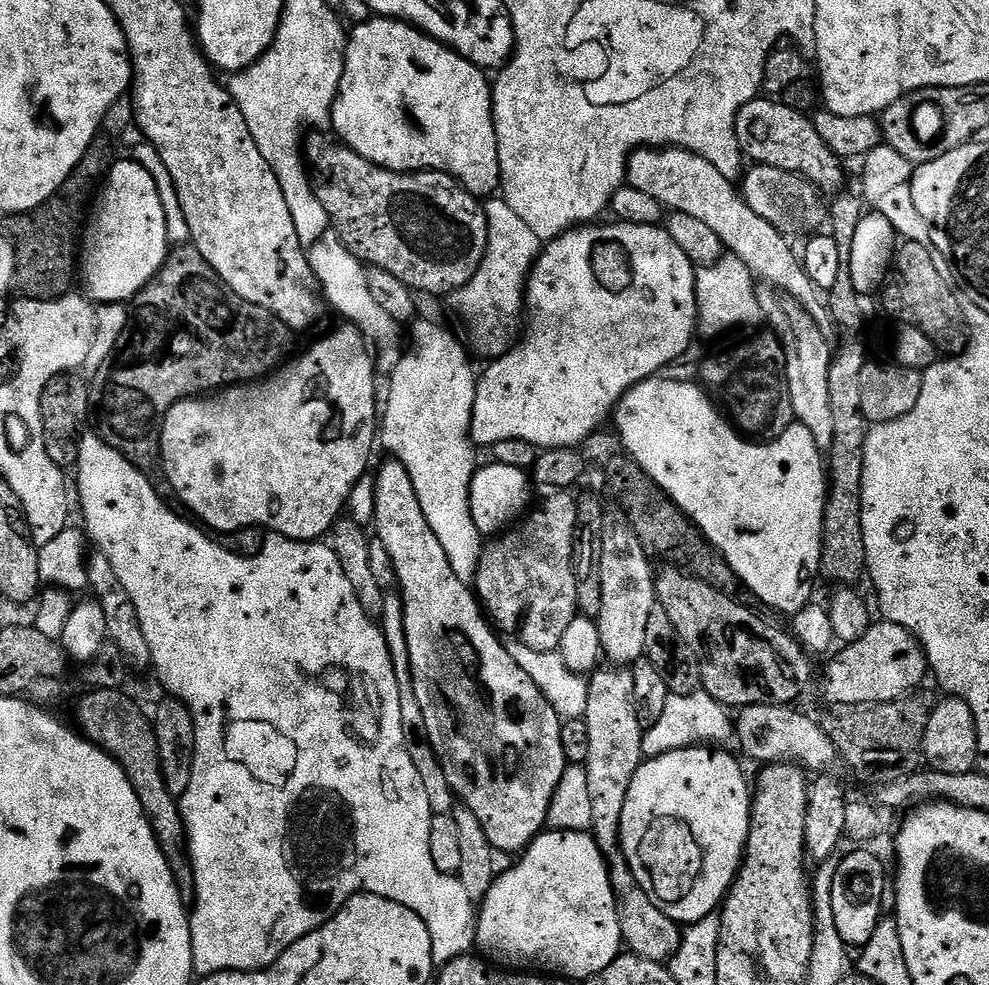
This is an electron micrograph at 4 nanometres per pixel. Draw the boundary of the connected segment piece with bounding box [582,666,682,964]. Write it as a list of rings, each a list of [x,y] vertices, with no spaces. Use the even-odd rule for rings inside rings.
[[[604,666],[591,673],[582,719],[586,722],[586,730],[590,730],[590,754],[583,765],[589,783],[593,819],[590,834],[596,839],[600,853],[608,863],[620,939],[631,955],[641,956],[655,964],[664,964],[671,961],[672,955],[678,950],[681,925],[669,918],[654,897],[638,886],[620,850],[620,823],[622,809],[626,807],[626,794],[630,794],[630,782],[634,782],[634,774],[645,759],[642,750],[645,729],[640,727],[638,714],[634,710],[634,678],[627,667]]]

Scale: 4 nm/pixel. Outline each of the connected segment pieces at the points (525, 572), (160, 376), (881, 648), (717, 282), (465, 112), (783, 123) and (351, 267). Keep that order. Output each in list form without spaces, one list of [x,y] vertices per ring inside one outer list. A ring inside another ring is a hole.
[[[564,490],[545,496],[519,523],[485,543],[474,581],[487,619],[505,637],[520,640],[535,652],[557,651],[566,626],[578,615],[572,565],[578,518],[576,496]]]
[[[176,246],[169,251],[164,260],[164,265],[156,272],[155,278],[139,292],[131,301],[132,313],[126,316],[126,331],[116,341],[116,351],[111,357],[110,363],[104,362],[99,365],[96,377],[91,377],[91,407],[94,409],[94,420],[97,424],[94,428],[95,435],[99,436],[104,443],[109,444],[118,454],[122,454],[135,468],[145,474],[159,473],[162,468],[160,458],[160,431],[164,425],[166,414],[175,404],[183,400],[195,400],[209,394],[215,394],[225,388],[231,388],[238,384],[251,384],[257,380],[263,380],[265,376],[271,376],[289,359],[288,351],[292,348],[293,329],[285,326],[270,310],[262,306],[254,306],[250,302],[241,300],[235,296],[229,288],[220,280],[220,275],[202,258],[202,254],[195,246]]]
[[[886,619],[873,622],[858,642],[845,644],[839,650],[824,672],[824,700],[840,704],[836,706],[844,710],[903,700],[917,691],[915,688],[930,672],[924,647],[916,637]]]
[[[725,254],[720,257],[717,264],[706,264],[696,268],[696,322],[699,335],[704,336],[724,336],[727,332],[740,332],[743,328],[756,330],[764,324],[762,308],[758,306],[758,296],[756,289],[758,281],[753,276],[750,266],[742,262],[742,258]],[[720,287],[720,292],[712,293],[712,288]]]
[[[368,19],[372,20],[358,25],[353,32],[351,29],[348,36],[348,48],[344,51],[344,73],[340,79],[336,100],[332,103],[331,131],[336,131],[341,136],[337,137],[347,147],[354,149],[362,158],[374,162],[380,168],[388,168],[392,172],[422,172],[425,170],[447,172],[448,175],[455,176],[464,185],[467,192],[471,192],[473,196],[477,198],[491,197],[500,187],[500,163],[498,162],[498,138],[492,117],[492,84],[484,77],[487,76],[485,69],[479,68],[477,64],[471,64],[453,48],[449,48],[447,44],[439,44],[433,36],[421,32],[419,28],[414,28],[410,24],[405,24],[403,20]],[[412,120],[416,123],[416,128],[411,125]]]
[[[757,98],[742,106],[736,118],[736,138],[741,153],[747,159],[749,156],[753,165],[792,172],[809,180],[824,194],[835,194],[845,187],[841,157],[836,156],[826,142],[822,142],[816,127],[805,113],[790,110],[790,106],[779,99]]]
[[[330,228],[309,248],[308,261],[320,281],[321,295],[349,324],[355,325],[371,345],[374,345],[374,363],[377,373],[384,378],[391,377],[401,364],[406,351],[406,336],[402,334],[401,321],[390,317],[382,306],[378,305],[370,293],[368,275],[365,267],[356,256],[346,250],[336,230]]]

